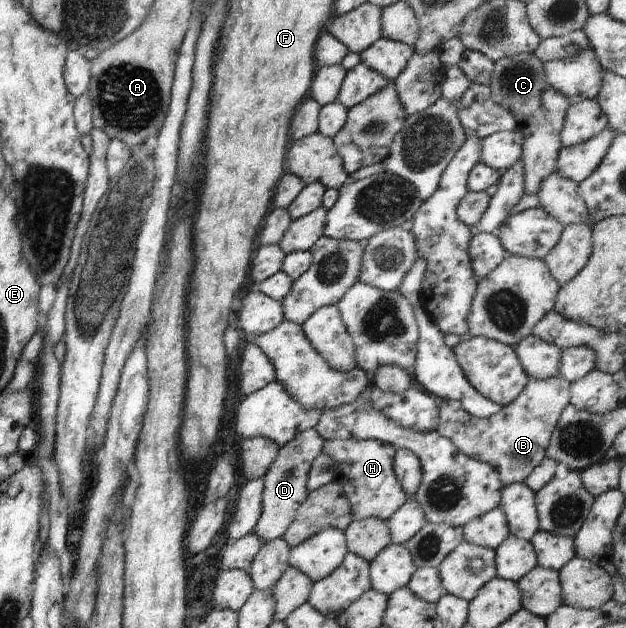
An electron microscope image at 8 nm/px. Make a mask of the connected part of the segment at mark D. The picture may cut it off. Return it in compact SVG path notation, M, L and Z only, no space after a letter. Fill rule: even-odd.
M315 428L300 432L290 442L280 447L274 462L263 476L262 512L253 533L265 542L283 538L286 529L292 524L298 507L306 500L308 475L316 457L323 451L325 440Z

